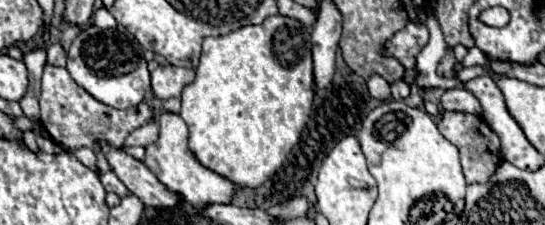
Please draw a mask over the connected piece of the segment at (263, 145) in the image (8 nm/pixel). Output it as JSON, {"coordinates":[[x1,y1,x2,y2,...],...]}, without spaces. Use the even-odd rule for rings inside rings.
{"coordinates":[[268,16,264,24,248,24,228,36,208,36,202,44,196,80,182,92,180,116,188,124,188,146,210,170,238,186,258,188,280,168,298,144,300,132,310,116,314,100,314,68,310,30,288,16]]}

